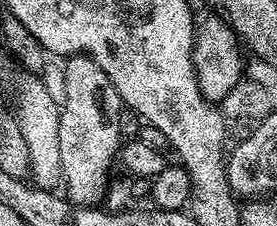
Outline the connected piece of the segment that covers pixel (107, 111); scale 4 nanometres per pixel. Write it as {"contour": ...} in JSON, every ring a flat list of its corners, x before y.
{"contour":[[72,55,63,64,63,97,59,105,59,130,57,131,60,144,59,173,67,184,66,196,76,206,98,206,107,194,109,176,107,172,111,164,116,164,117,154,121,148,120,122,115,119,115,108,120,108,121,102,113,83,109,83,109,75,93,63,86,55]]}

